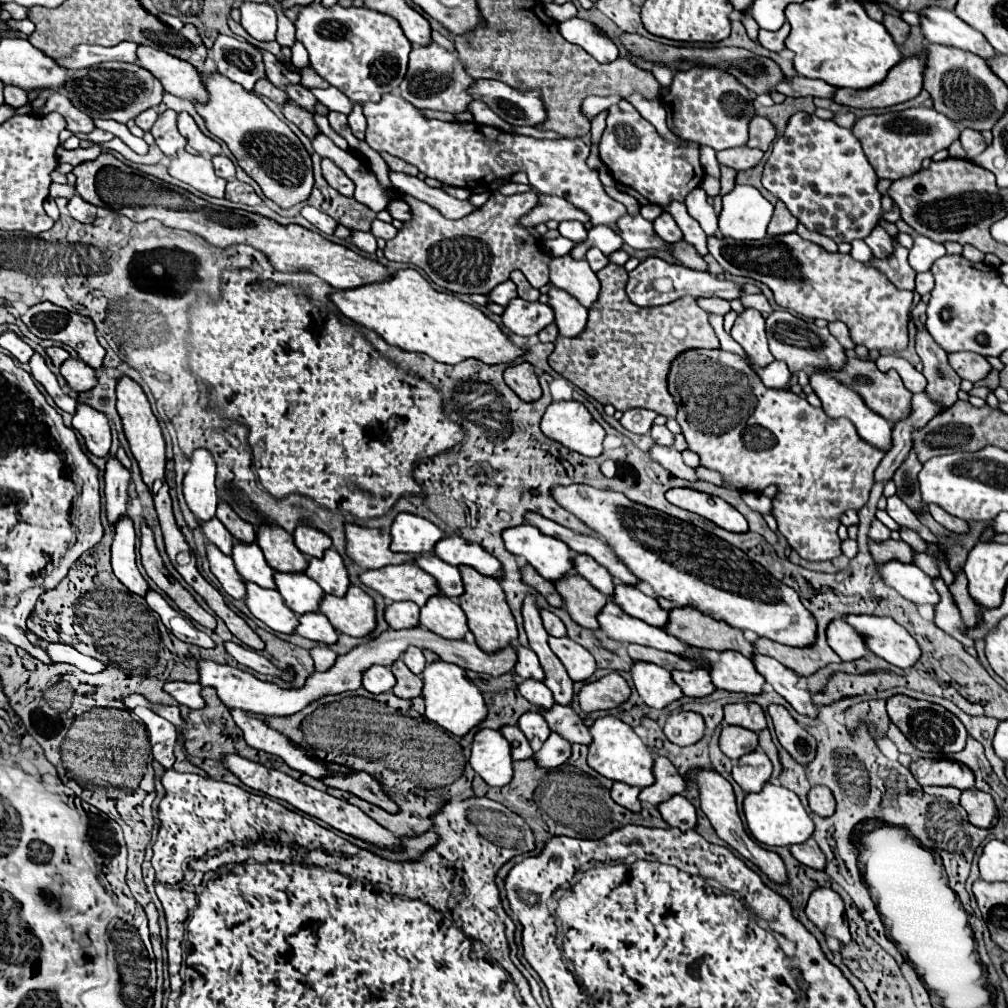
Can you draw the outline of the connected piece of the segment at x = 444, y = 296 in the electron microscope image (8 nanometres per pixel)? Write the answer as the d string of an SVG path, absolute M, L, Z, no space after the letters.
M403 269L387 283L337 291L331 295L331 301L347 319L379 333L389 345L425 353L439 363L457 365L465 359L477 359L487 365L499 365L511 363L527 353L527 349L517 347L493 319L485 317L483 311L451 293L435 291L415 269Z

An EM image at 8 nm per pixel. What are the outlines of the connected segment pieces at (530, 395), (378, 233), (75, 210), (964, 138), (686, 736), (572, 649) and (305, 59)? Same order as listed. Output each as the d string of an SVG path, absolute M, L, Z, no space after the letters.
M519 363L513 367L505 369L505 383L511 387L511 391L531 403L537 401L541 397L541 387L539 387L539 379L535 375L535 369L529 363Z
M375 219L375 221L371 223L371 233L373 233L377 239L389 241L389 239L393 239L393 237L397 235L397 229L395 229L391 223L383 223L383 221Z
M75 195L73 199L69 199L69 215L79 221L79 223L93 223L95 221L95 213L97 213L97 207L87 203L85 199L81 199L79 195Z
M965 129L961 133L961 145L963 145L963 149L965 149L965 153L969 157L975 157L975 155L979 155L979 153L983 153L987 149L987 143L985 143L983 135L979 131L975 131L975 129Z
M681 711L681 713L669 715L669 719L663 725L663 733L671 743L679 747L687 747L697 743L703 737L705 721L699 713Z
M549 637L549 643L551 643L553 653L561 659L561 663L565 665L573 681L587 681L595 673L597 665L595 665L593 655L579 643L571 641L569 637L559 637L559 639Z
M295 43L293 49L291 49L291 63L297 67L297 69L305 69L309 65L309 55L307 55L307 49L301 45L301 43Z

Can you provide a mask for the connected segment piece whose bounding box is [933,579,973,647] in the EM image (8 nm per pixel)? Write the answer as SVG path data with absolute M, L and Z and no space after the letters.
M935 579L935 587L939 589L941 595L941 603L935 607L935 619L933 619L935 625L939 625L945 633L951 633L965 647L973 647L973 639L967 637L967 627L961 619L959 607L955 605L949 587L941 579Z

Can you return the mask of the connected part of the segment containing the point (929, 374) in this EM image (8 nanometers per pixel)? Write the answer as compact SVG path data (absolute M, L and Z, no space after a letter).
M917 329L915 351L921 357L923 375L927 377L927 387L923 393L933 403L941 405L939 411L949 409L957 401L961 377L955 375L955 371L947 363L947 353L933 341L929 331L925 329Z

